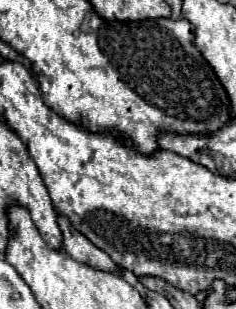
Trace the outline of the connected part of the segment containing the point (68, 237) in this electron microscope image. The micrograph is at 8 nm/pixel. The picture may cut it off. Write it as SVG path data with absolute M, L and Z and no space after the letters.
M57 215L57 223L59 223L61 235L63 235L63 251L65 253L69 253L73 259L77 259L81 263L93 265L97 269L113 271L119 275L119 269L111 261L111 257L105 251L101 251L99 247L95 247L83 233L79 233L65 215Z

